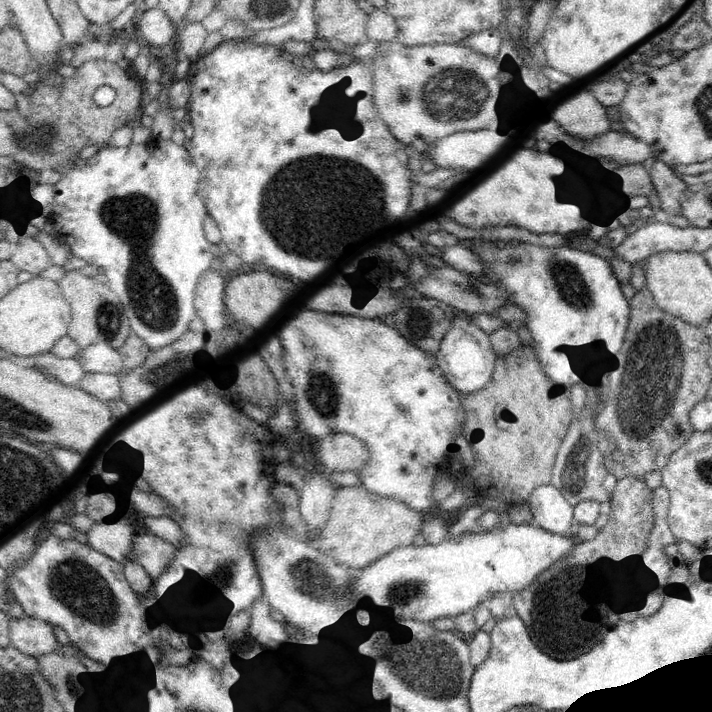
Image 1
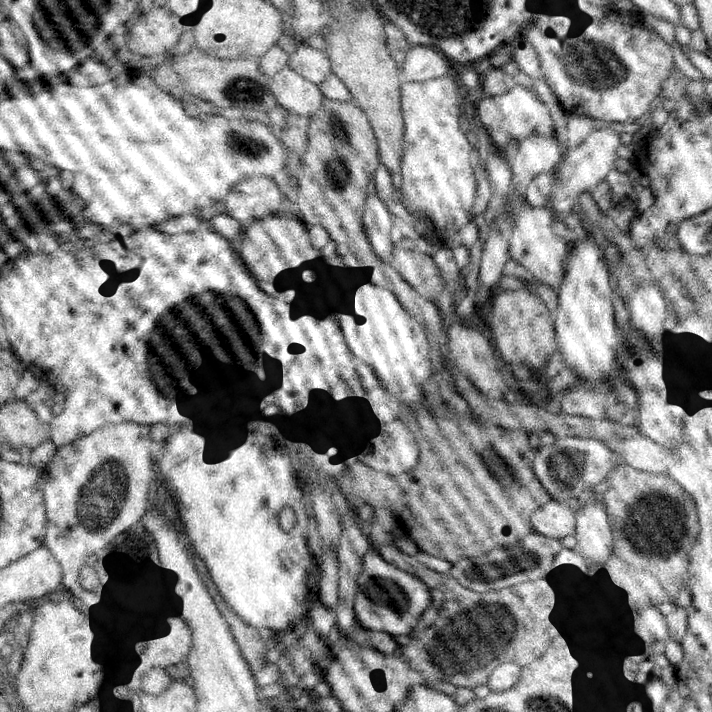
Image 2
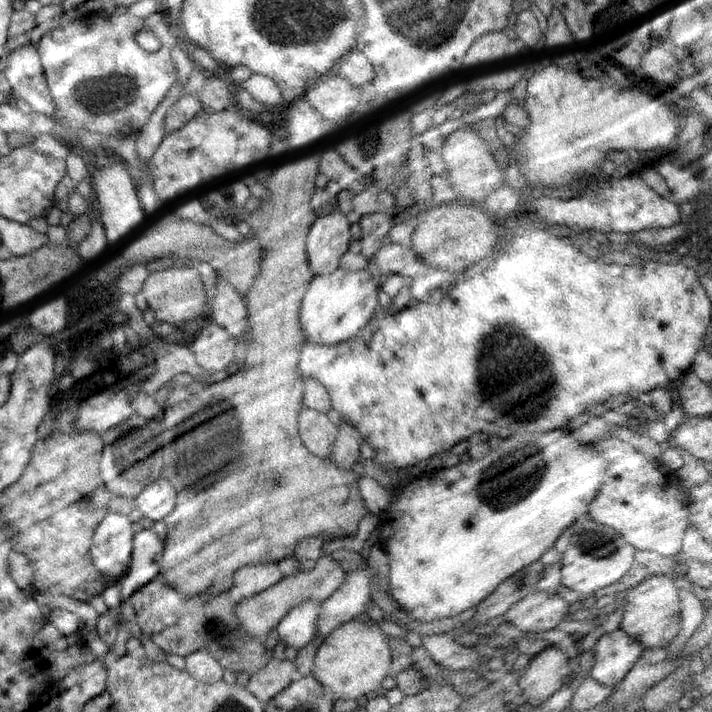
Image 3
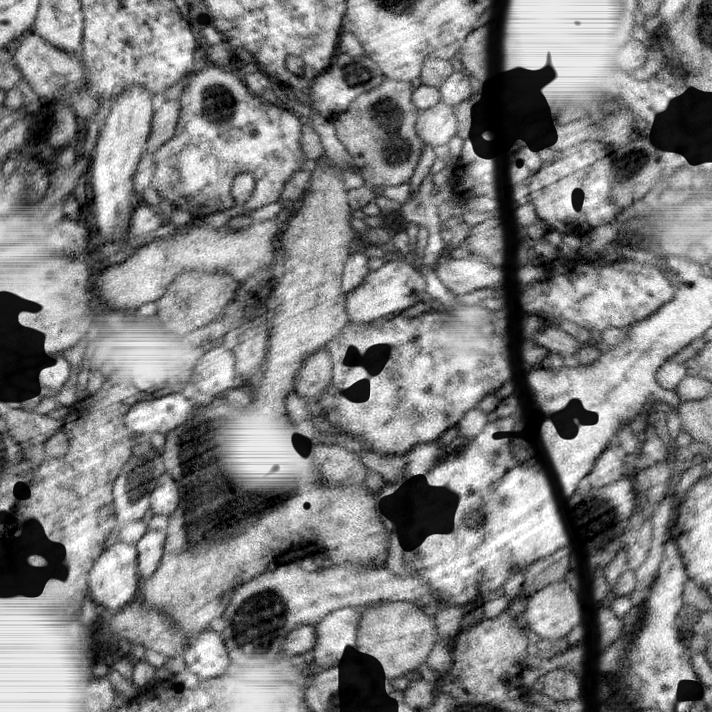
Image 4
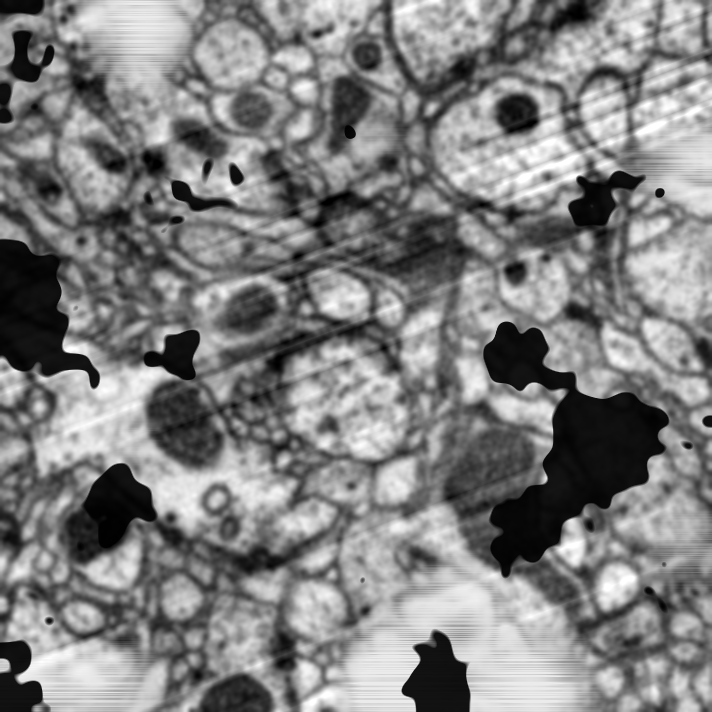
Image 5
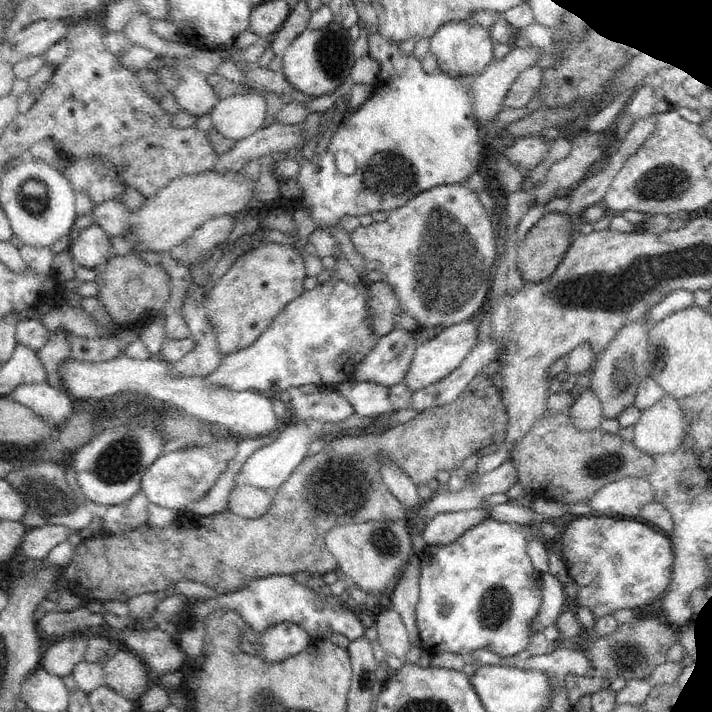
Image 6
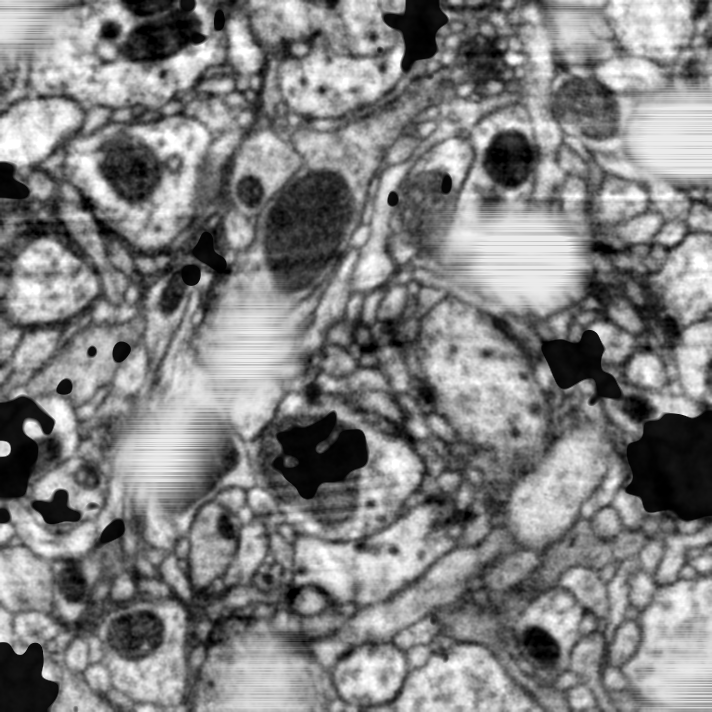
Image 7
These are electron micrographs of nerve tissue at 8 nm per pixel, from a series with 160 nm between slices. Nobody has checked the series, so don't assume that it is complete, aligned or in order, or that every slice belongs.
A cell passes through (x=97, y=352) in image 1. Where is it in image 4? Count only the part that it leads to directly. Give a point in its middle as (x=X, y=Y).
(x=435, y=125)

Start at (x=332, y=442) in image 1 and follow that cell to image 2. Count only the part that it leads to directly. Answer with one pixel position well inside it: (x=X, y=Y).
(x=473, y=356)

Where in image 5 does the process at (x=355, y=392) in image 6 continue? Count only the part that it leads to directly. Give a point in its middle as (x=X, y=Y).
(x=390, y=312)

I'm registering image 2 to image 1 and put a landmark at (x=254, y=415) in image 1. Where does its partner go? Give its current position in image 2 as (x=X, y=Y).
(x=419, y=256)

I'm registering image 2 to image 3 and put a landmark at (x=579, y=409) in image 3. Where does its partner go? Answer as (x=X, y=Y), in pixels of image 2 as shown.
(x=138, y=385)

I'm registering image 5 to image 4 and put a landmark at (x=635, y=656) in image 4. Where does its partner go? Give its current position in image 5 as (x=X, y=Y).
(x=41, y=644)

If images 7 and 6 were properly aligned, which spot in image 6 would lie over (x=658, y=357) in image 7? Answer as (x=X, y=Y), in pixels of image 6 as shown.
(x=90, y=242)

